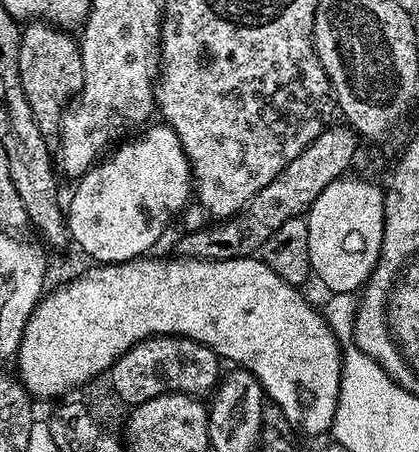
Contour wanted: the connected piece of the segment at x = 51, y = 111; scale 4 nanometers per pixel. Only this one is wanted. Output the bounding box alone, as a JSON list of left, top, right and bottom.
[20,20,84,140]

